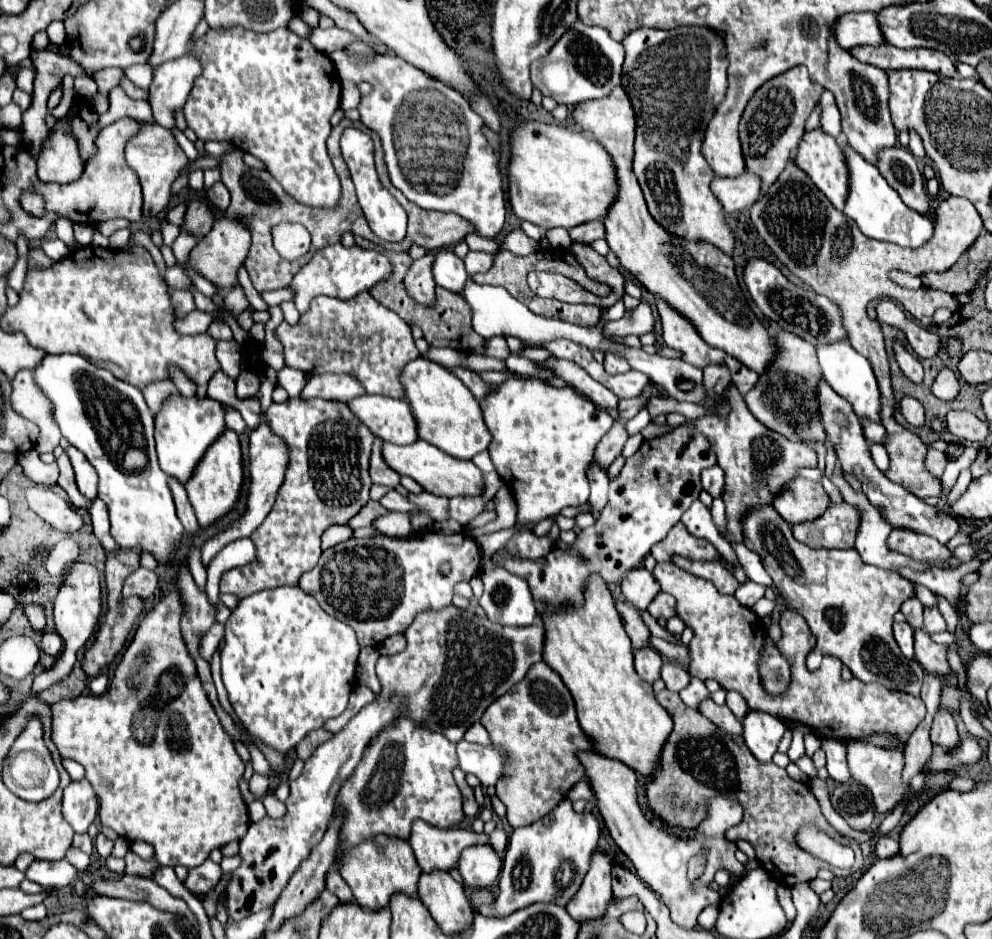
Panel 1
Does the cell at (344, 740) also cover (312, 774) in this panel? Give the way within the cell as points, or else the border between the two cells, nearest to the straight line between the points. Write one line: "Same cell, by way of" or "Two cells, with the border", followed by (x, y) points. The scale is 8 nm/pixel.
Same cell, by way of (334, 759)

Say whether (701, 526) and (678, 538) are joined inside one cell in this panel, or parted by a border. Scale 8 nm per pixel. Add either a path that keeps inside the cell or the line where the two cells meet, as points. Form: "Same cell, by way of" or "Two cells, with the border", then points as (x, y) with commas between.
Two cells, with the border (680, 522), (683, 523), (691, 535), (699, 539), (706, 539), (717, 548), (717, 551), (720, 551), (720, 554), (727, 561), (735, 564)

